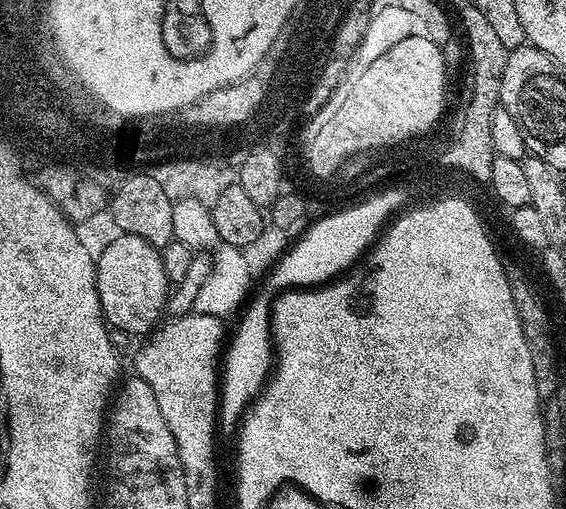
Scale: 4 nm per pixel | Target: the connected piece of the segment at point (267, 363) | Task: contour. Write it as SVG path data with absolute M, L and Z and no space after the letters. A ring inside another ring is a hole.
M377 197L377 200L372 200L358 209L348 207L328 213L327 217L320 218L316 223L314 221L283 253L274 267L266 273L258 294L256 289L237 318L239 321L234 329L234 338L231 341L229 338L224 349L220 375L218 429L221 434L223 432L233 436L237 432L246 409L269 378L276 360L270 335L270 309L274 306L275 297L295 287L318 287L345 274L375 244L376 238L383 232L387 222L395 216L396 211L384 198Z

